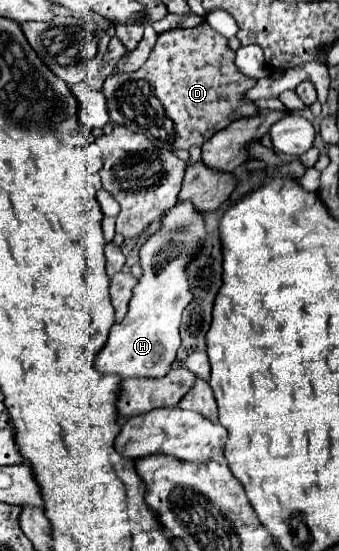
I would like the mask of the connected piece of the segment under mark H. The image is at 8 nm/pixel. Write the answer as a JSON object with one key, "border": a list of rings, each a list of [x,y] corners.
{"border":[[[177,203],[163,217],[163,227],[141,247],[143,277],[133,289],[125,319],[111,327],[105,347],[95,357],[95,369],[119,377],[153,377],[167,375],[181,345],[179,325],[181,311],[189,305],[191,289],[187,281],[187,263],[203,245],[205,227],[201,213],[189,203]]]}

